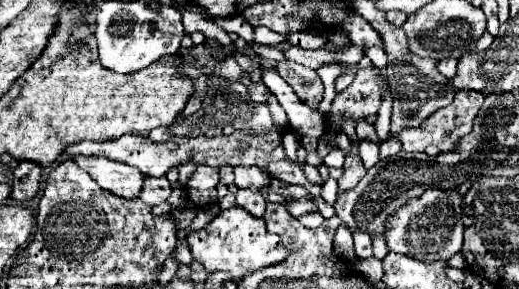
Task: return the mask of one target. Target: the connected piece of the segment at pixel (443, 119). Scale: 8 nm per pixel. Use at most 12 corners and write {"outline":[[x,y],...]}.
{"outline":[[458,91],[422,127],[396,137],[404,151],[456,151],[472,131],[484,95]]}

